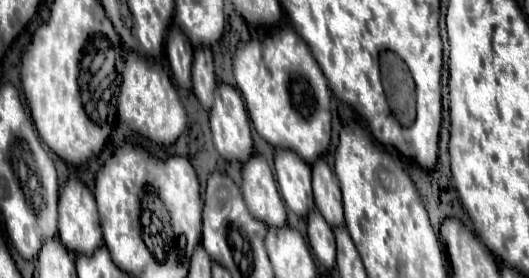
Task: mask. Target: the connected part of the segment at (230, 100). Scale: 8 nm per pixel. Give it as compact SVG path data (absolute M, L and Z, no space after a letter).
M218 84L210 110L210 130L216 150L226 160L248 160L252 154L252 130L244 100L236 88Z

